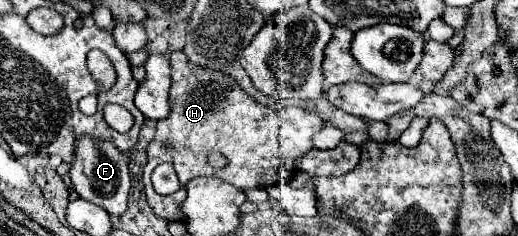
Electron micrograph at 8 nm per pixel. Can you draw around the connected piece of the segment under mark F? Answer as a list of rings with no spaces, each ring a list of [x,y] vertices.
[[[79,136],[77,138],[77,150],[75,160],[69,170],[71,182],[77,190],[77,194],[89,202],[97,202],[101,208],[105,208],[113,218],[119,218],[121,212],[127,208],[127,196],[131,188],[131,176],[129,176],[129,158],[125,152],[121,152],[113,142],[97,140],[93,136]]]

